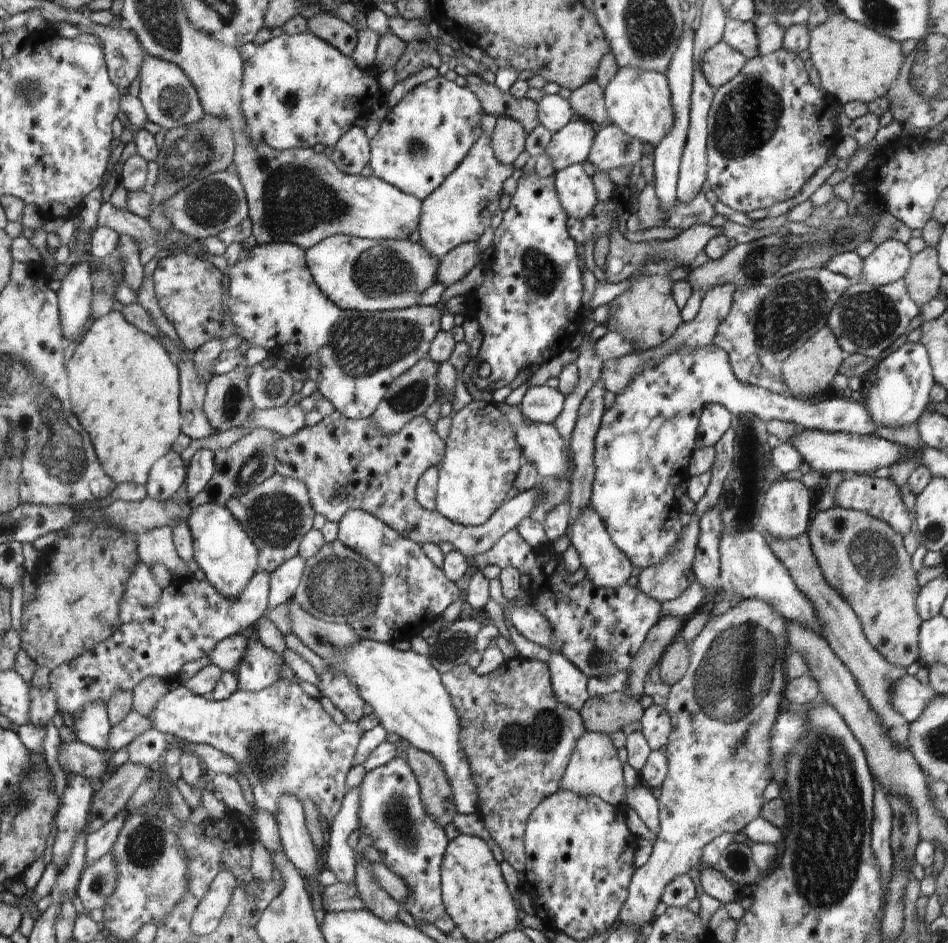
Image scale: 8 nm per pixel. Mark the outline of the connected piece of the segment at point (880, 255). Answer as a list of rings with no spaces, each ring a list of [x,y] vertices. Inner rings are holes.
[[[886,240],[863,259],[858,281],[881,287],[903,279],[911,264],[910,250],[898,240]]]

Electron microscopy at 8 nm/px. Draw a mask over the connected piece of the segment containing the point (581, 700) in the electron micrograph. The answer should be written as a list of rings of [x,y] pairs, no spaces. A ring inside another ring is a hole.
[[[553,652],[548,660],[551,669],[552,689],[564,704],[579,712],[589,700],[588,678],[562,654]]]

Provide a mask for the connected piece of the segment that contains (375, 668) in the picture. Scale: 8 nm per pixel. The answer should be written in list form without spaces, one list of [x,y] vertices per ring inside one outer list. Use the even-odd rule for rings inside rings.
[[[362,639],[360,644],[356,642],[348,646],[348,650],[342,650],[336,658],[328,658],[325,662],[331,673],[342,672],[352,684],[356,684],[360,698],[372,706],[372,713],[387,733],[398,734],[404,743],[432,754],[440,762],[452,788],[457,813],[478,813],[479,789],[472,780],[472,768],[460,744],[459,713],[444,685],[442,674],[427,656],[412,651],[401,652],[392,645]]]

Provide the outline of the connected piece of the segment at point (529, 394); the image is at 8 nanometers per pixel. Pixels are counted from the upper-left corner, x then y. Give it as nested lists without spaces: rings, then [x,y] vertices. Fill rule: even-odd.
[[[548,386],[529,387],[520,405],[524,418],[540,424],[554,424],[562,414],[566,398],[557,390]]]

